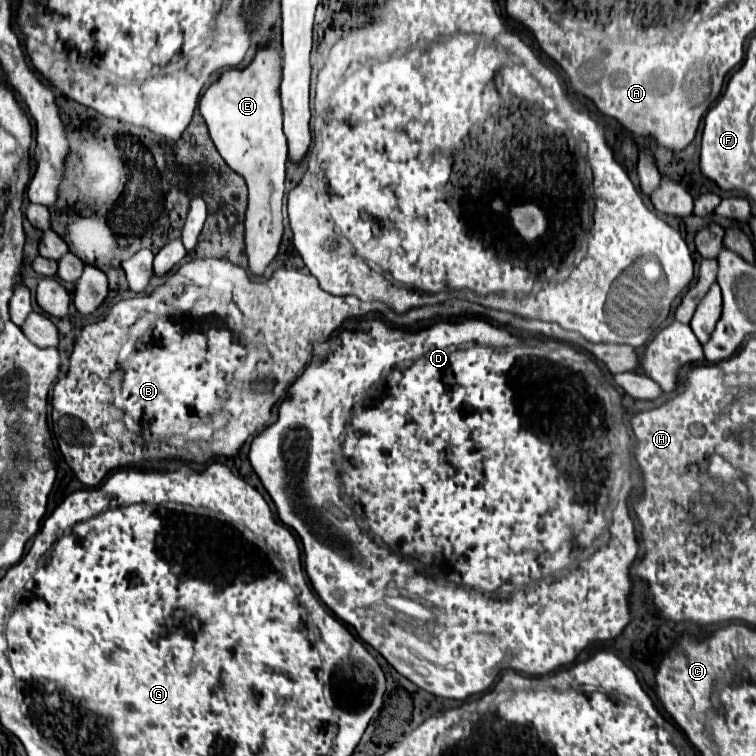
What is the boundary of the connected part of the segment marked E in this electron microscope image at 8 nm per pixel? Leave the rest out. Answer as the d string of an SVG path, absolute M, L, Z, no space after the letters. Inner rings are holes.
M275 42L263 44L247 68L225 70L199 100L199 112L209 128L209 136L221 158L241 174L249 188L249 206L245 212L245 254L249 272L263 276L271 260L279 252L283 238L283 196L285 196L285 164L287 140L281 128L281 96L283 50Z

